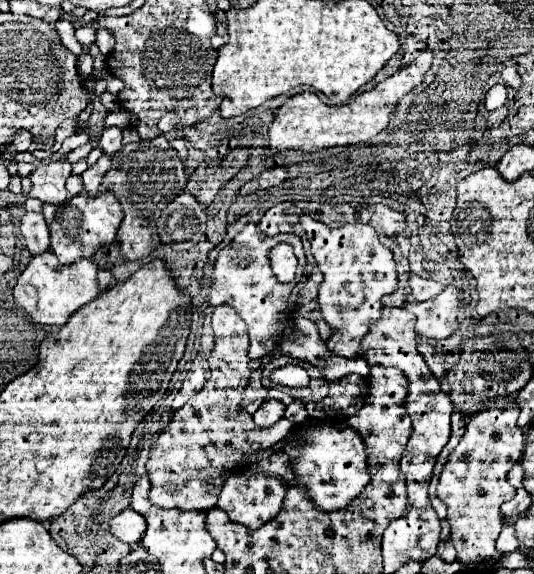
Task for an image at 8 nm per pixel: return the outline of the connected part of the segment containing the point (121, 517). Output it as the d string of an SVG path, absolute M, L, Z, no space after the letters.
M128 508L110 520L110 532L126 544L132 544L132 546L140 544L142 534L146 532L146 518L136 510Z

